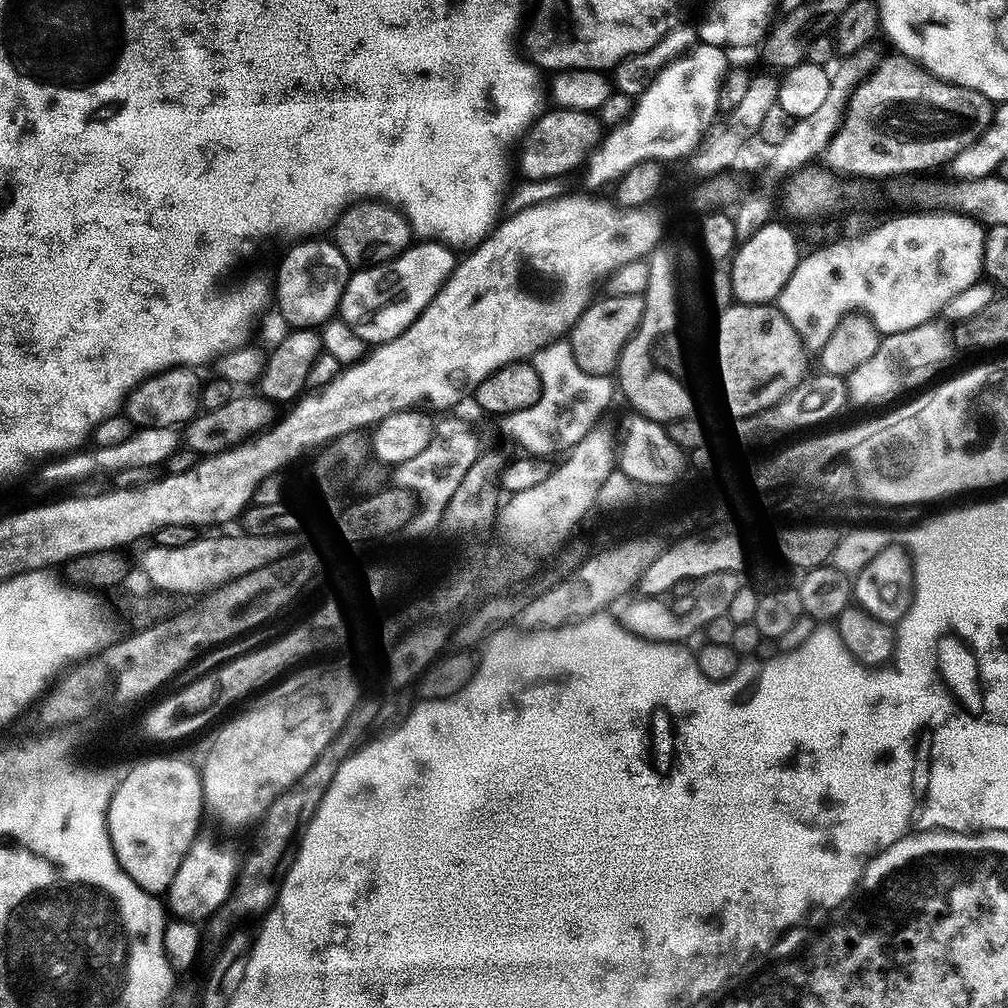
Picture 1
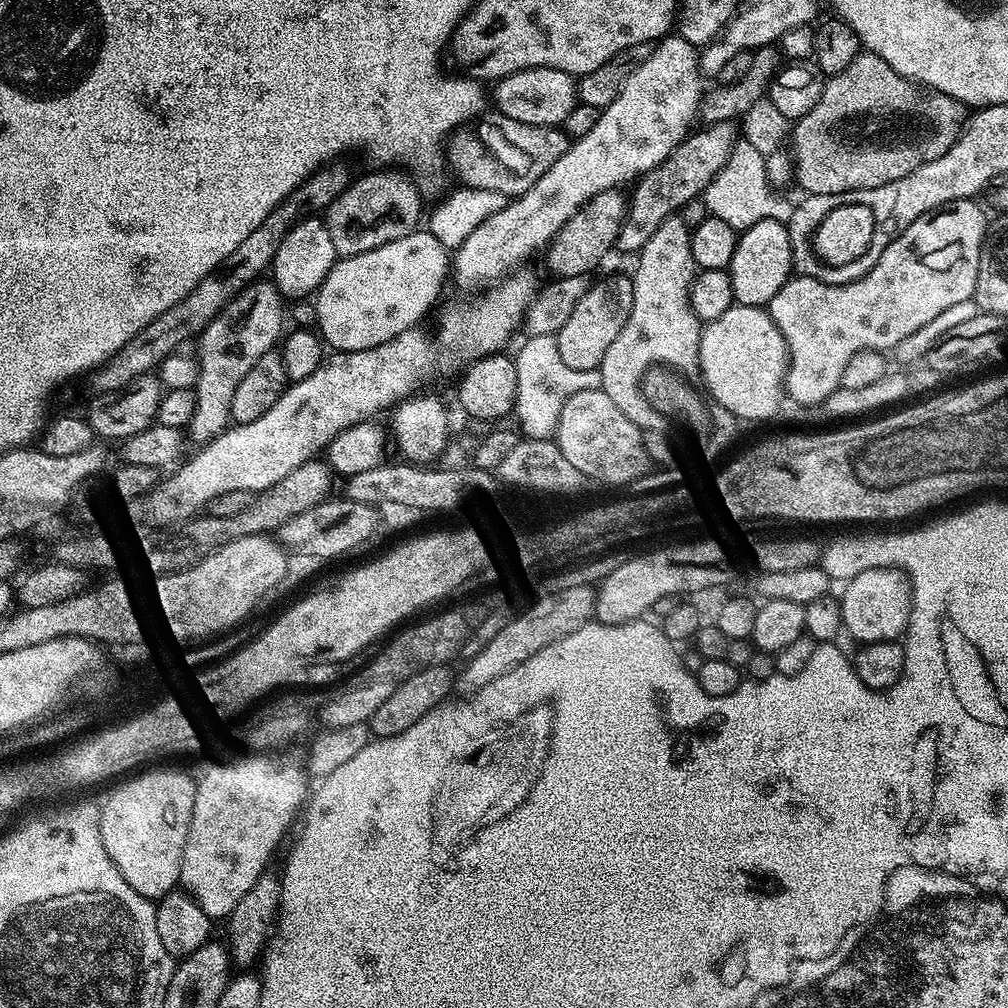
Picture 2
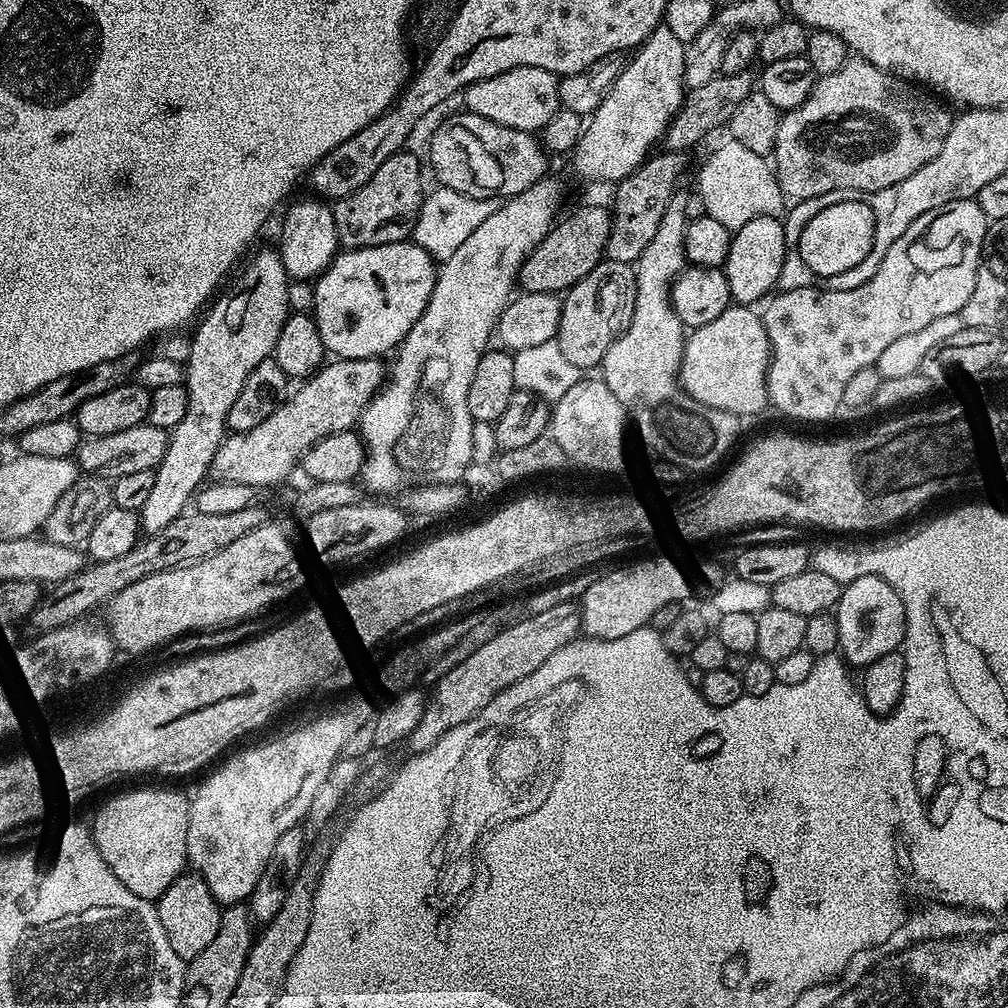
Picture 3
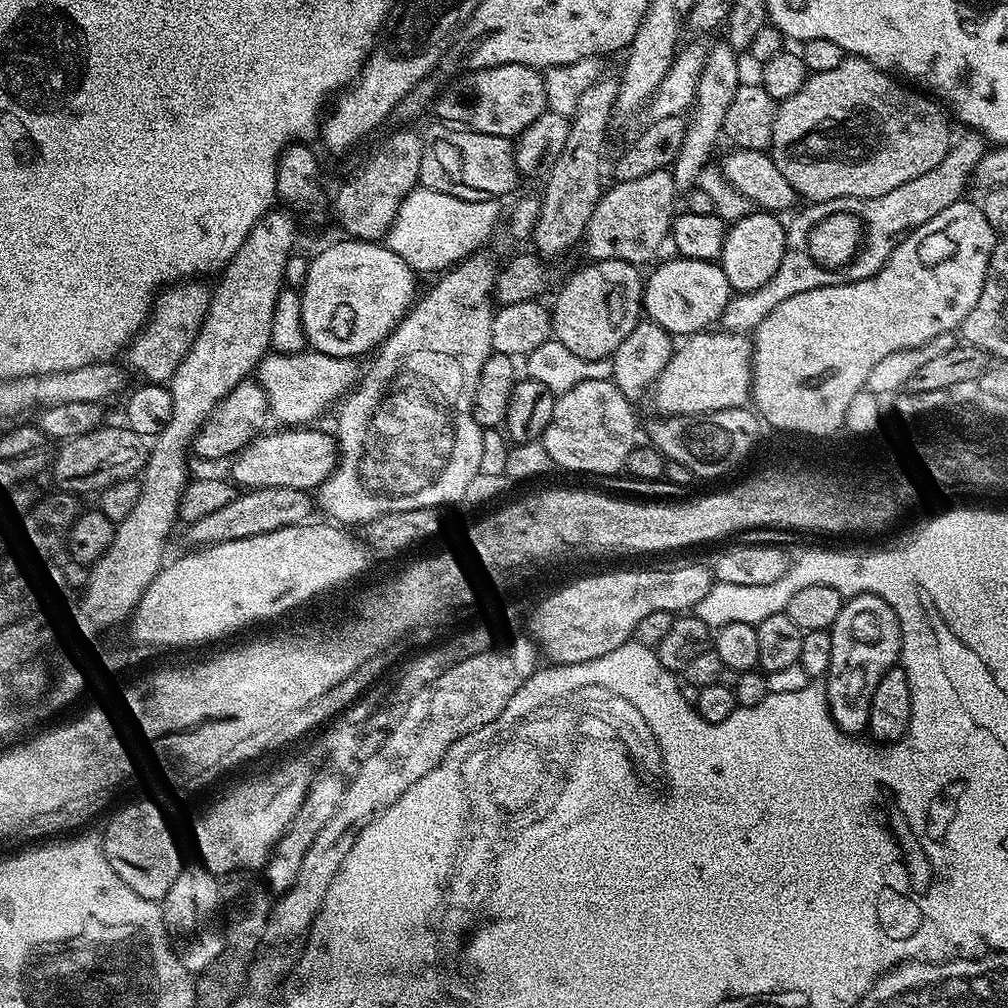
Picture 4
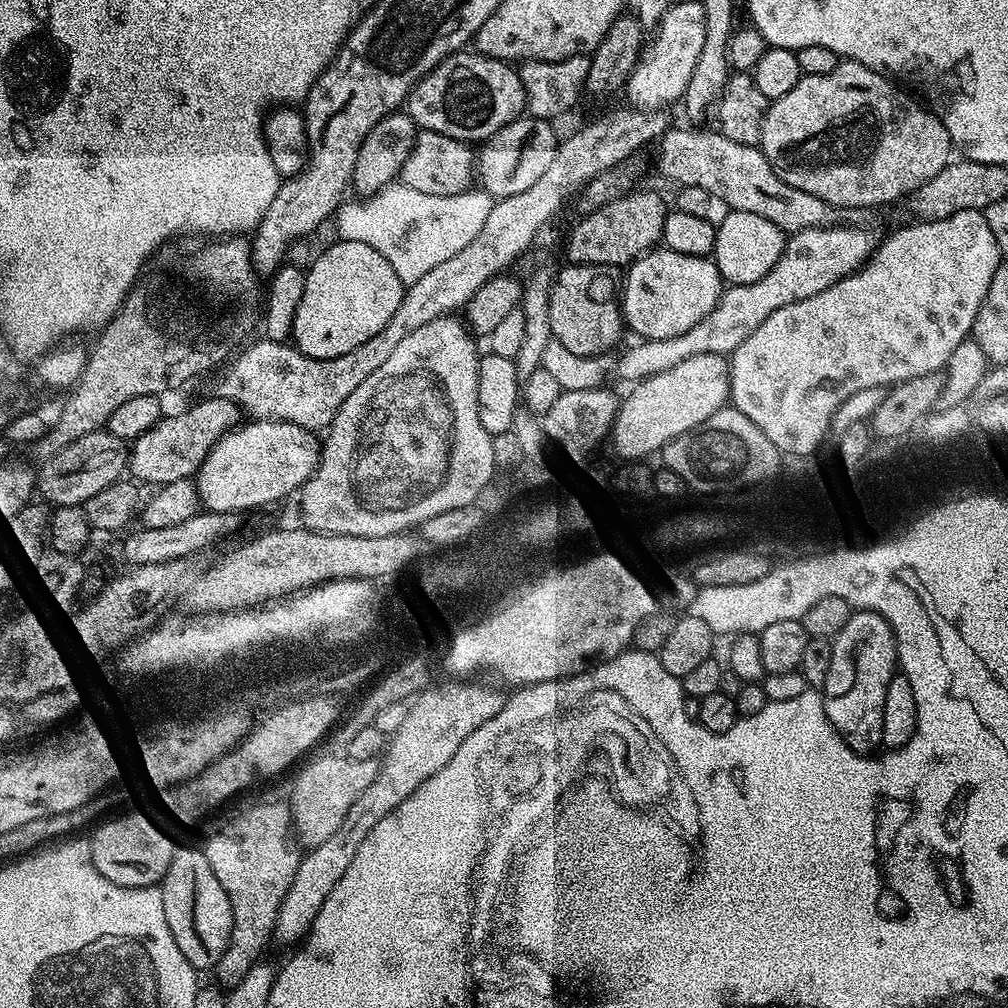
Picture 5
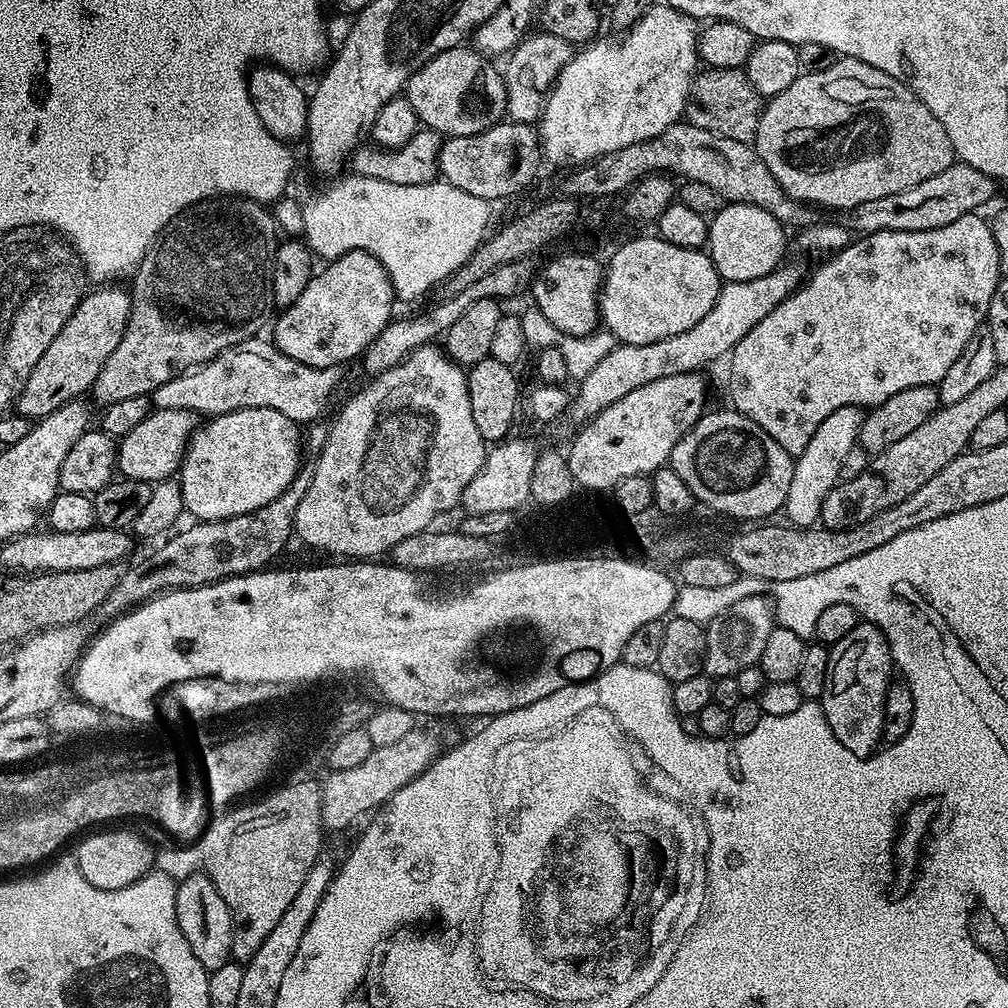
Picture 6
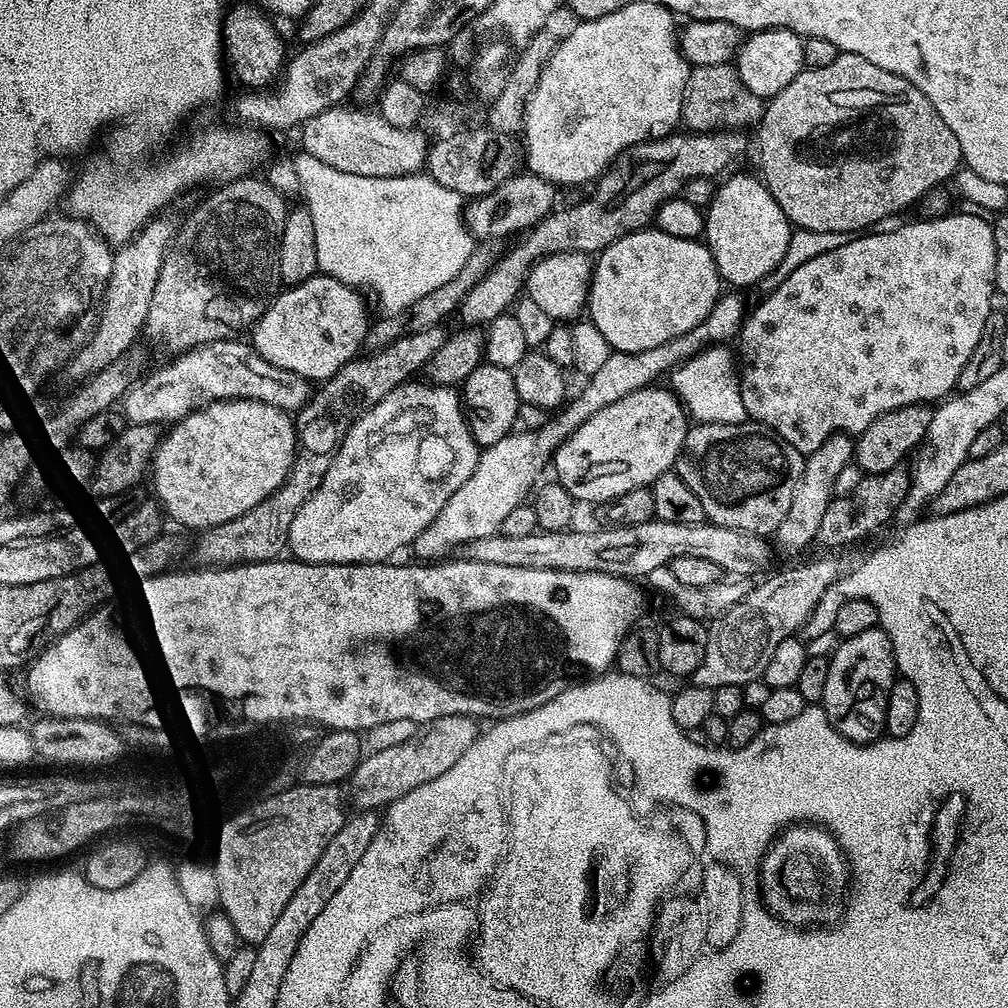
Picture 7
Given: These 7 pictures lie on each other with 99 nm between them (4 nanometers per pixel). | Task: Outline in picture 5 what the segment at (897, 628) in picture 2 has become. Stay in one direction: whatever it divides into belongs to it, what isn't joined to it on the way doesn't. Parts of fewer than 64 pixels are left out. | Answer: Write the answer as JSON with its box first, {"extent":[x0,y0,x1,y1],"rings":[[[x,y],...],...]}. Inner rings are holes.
{"extent":[822,611,897,754],"rings":[[[853,611],[846,626],[832,640],[830,674],[826,674],[822,689],[826,718],[852,752],[872,754],[881,747],[886,686],[890,686],[897,668],[896,638],[891,626],[877,612]]]}

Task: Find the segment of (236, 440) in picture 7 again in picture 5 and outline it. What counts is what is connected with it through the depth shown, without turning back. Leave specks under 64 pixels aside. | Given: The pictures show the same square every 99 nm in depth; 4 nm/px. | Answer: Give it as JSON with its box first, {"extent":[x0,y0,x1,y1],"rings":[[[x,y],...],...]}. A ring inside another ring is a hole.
{"extent":[198,418,321,513],"rings":[[[252,418],[249,424],[233,427],[214,446],[206,462],[198,473],[198,487],[202,493],[202,504],[209,512],[241,513],[242,508],[260,508],[263,504],[272,504],[283,496],[288,496],[303,488],[304,483],[316,473],[320,465],[321,441],[317,433],[291,424],[288,420],[271,418]]]}

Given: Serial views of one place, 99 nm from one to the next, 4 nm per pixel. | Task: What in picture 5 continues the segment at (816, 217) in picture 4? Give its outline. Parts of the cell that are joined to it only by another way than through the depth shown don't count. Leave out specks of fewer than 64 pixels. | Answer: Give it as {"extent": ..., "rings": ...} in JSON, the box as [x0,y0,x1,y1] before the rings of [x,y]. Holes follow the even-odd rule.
{"extent":[615,226,877,382],"rings":[[[837,226],[834,228],[807,228],[801,232],[793,232],[787,237],[784,253],[774,262],[774,270],[753,284],[734,284],[725,287],[720,300],[698,322],[698,326],[690,326],[686,334],[678,334],[678,338],[665,340],[641,339],[640,344],[619,353],[615,375],[624,380],[639,382],[662,374],[678,362],[686,362],[694,354],[718,354],[727,357],[735,348],[742,346],[774,310],[782,310],[782,306],[790,306],[794,302],[802,302],[802,298],[810,298],[854,274],[868,263],[877,243],[864,226]]]}

